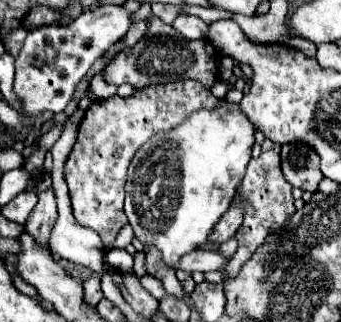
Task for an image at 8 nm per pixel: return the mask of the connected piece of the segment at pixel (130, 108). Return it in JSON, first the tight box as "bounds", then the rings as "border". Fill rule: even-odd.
{"bounds":[65,79,219,247],"border":[[[185,79],[183,83],[149,85],[139,89],[133,97],[119,97],[93,101],[79,125],[79,137],[65,161],[65,181],[71,195],[73,215],[79,225],[91,227],[99,233],[105,247],[113,247],[117,233],[127,225],[123,213],[127,167],[137,149],[161,131],[179,127],[191,113],[201,109],[217,109],[219,99],[211,95],[199,81]]]}

